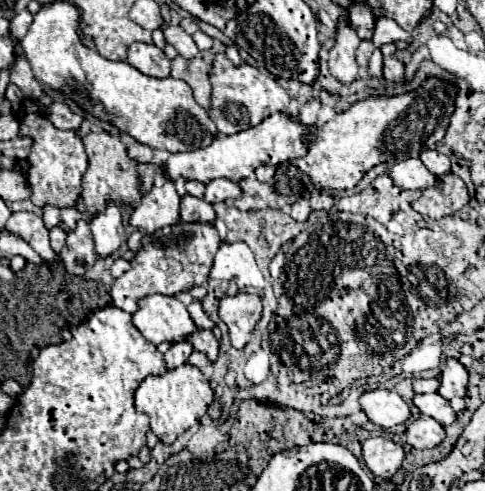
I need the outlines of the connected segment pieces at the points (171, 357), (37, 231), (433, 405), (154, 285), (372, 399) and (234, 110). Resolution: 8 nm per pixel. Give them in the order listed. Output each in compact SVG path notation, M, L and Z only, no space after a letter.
M182 342L182 344L172 344L170 350L164 354L164 362L166 362L166 368L172 370L172 368L178 368L182 366L188 356L192 354L192 344L190 342Z
M12 212L10 218L6 220L6 228L12 234L20 236L22 240L26 240L44 260L54 262L54 264L62 264L62 260L50 248L48 230L46 230L42 218L38 218L36 214L30 214L30 212Z
M416 394L414 404L420 408L422 414L434 418L442 426L448 426L456 420L456 412L452 410L450 402L440 394Z
M178 222L176 226L162 228L154 234L146 234L142 238L140 250L130 260L130 270L114 280L114 286L110 290L112 304L124 312L134 314L138 310L138 300L140 300L138 296L148 296L156 292L166 296L176 296L194 286L202 286L208 280L212 260L218 248L220 248L220 238L212 224Z
M396 390L364 392L360 404L366 416L382 428L404 424L410 418L410 408Z
M216 54L212 72L214 72L214 80L210 80L212 82L212 114L210 116L222 134L238 134L246 128L258 126L264 118L276 112L290 116L290 110L288 110L290 96L286 94L282 86L278 86L274 76L270 76L268 72L248 64L242 64L236 68L226 58L226 54Z

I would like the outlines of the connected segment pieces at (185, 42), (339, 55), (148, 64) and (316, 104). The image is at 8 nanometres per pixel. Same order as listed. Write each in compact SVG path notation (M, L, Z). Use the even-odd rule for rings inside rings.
M174 24L166 26L166 28L164 28L164 36L166 36L166 42L172 44L182 58L192 60L192 58L200 58L200 56L202 56L200 50L196 48L194 40L192 40L180 26L174 26Z
M342 20L336 34L336 46L330 50L328 68L330 68L330 74L344 86L360 78L360 68L354 58L358 44L360 44L360 38L350 28L348 20Z
M132 44L126 62L152 78L170 76L170 60L154 44Z
M310 100L308 104L304 104L304 106L300 108L300 112L298 112L298 122L300 122L302 126L306 124L306 128L314 126L314 124L316 124L318 110L320 110L320 100Z

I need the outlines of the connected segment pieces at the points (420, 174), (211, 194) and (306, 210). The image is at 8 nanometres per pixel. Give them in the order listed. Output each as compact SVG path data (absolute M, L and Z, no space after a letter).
M406 158L390 168L390 178L404 190L426 190L436 184L436 176L426 170L420 158Z
M218 178L218 180L212 180L210 184L206 184L206 194L204 194L204 200L210 202L210 204L216 204L216 202L224 202L224 200L236 200L242 196L242 188L238 182L232 182L232 180L226 180L226 178Z
M306 198L296 200L296 202L292 204L292 208L290 208L290 216L292 216L294 220L298 220L298 222L306 222L310 214L312 214L312 208L308 206L308 200L306 200Z

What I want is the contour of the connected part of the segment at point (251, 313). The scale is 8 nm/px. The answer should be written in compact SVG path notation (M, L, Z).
M238 294L234 298L220 300L220 318L230 330L234 348L244 348L250 342L250 334L262 318L262 302L256 294Z

